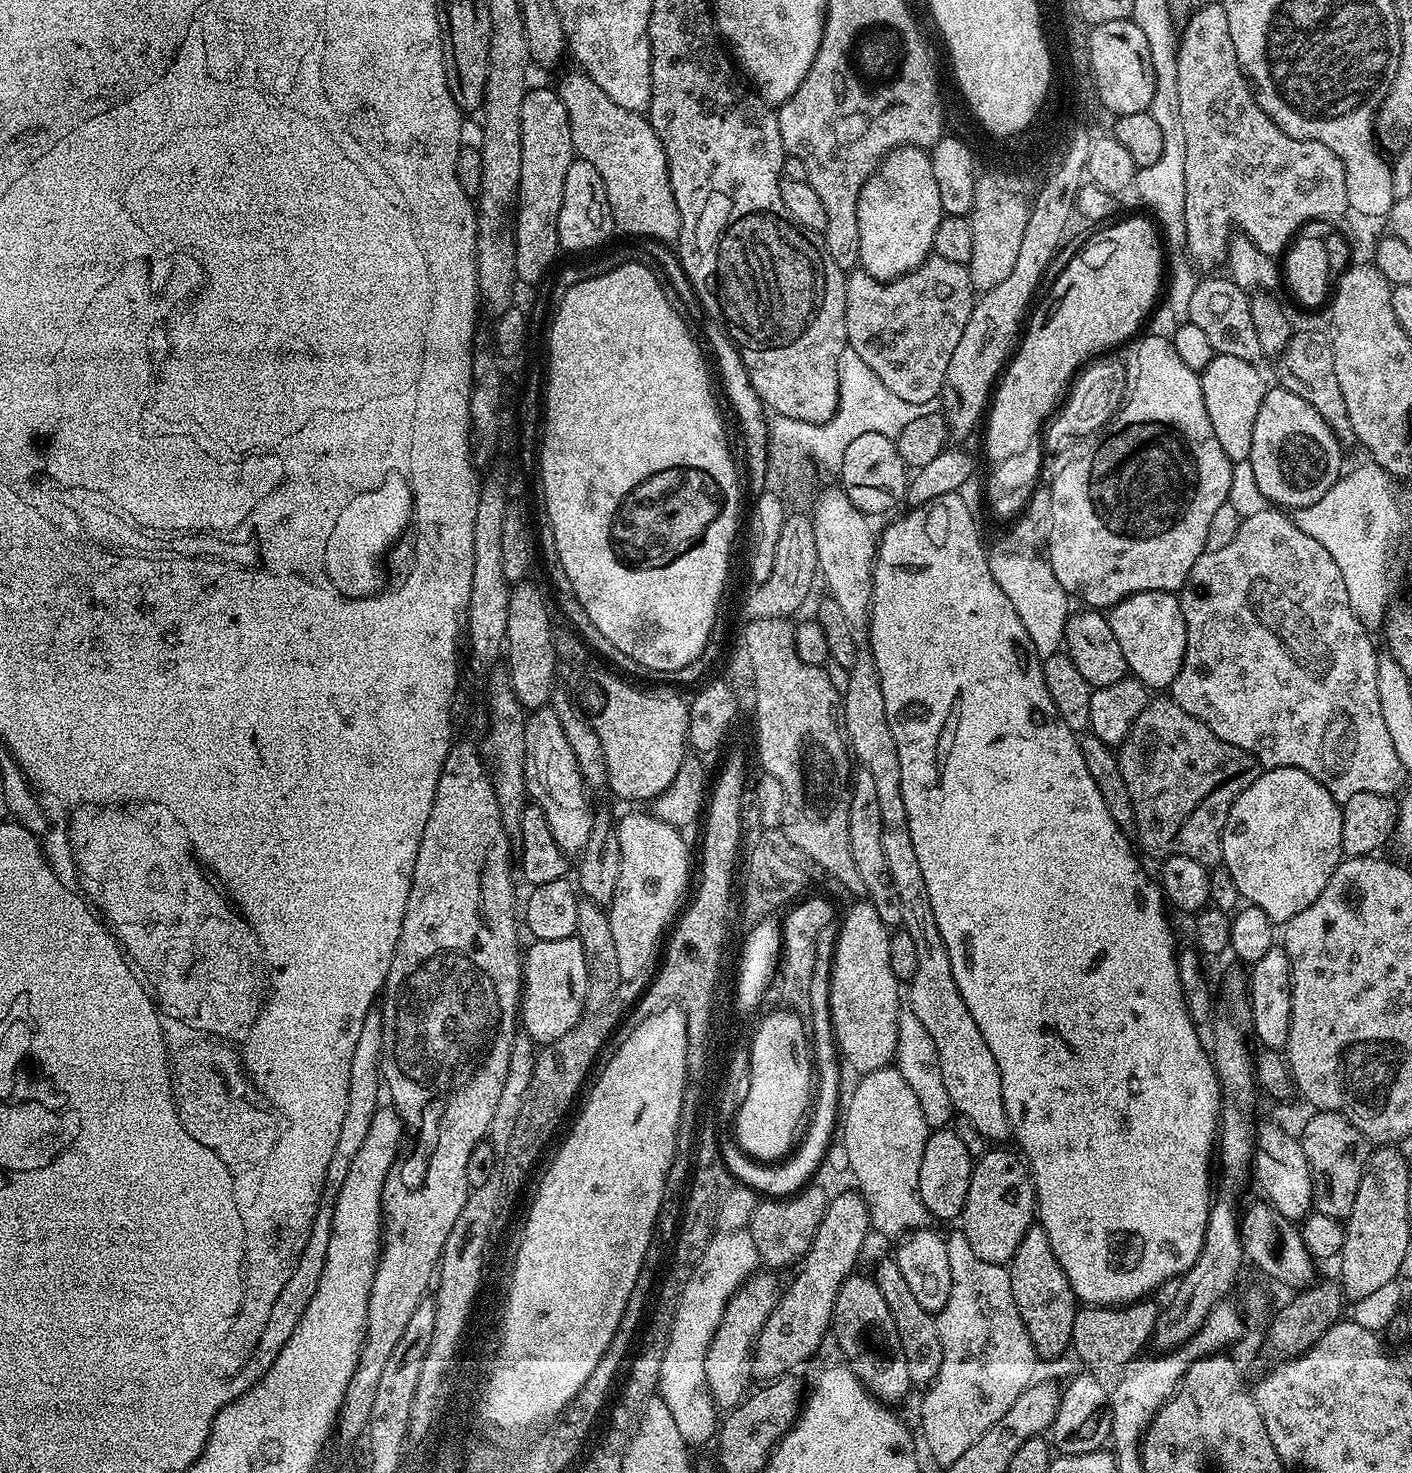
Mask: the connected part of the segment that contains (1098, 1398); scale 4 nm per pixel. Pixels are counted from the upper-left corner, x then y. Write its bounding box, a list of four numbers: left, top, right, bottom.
[1050,1370,1112,1456]

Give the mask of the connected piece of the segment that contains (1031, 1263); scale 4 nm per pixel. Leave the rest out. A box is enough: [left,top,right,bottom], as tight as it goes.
[1006,1222,1078,1361]

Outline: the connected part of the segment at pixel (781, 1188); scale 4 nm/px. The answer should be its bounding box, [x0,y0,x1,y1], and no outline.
[718,922,842,1198]

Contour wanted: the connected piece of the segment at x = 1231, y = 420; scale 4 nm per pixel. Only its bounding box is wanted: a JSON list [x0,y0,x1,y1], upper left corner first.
[1199,355,1266,462]

